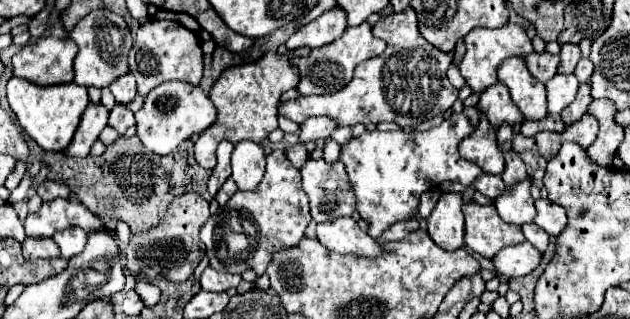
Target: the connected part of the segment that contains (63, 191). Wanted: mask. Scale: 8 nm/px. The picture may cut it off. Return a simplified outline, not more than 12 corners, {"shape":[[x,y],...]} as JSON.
{"shape":[[41,182],[37,194],[43,202],[69,198],[71,190],[61,182]]}

